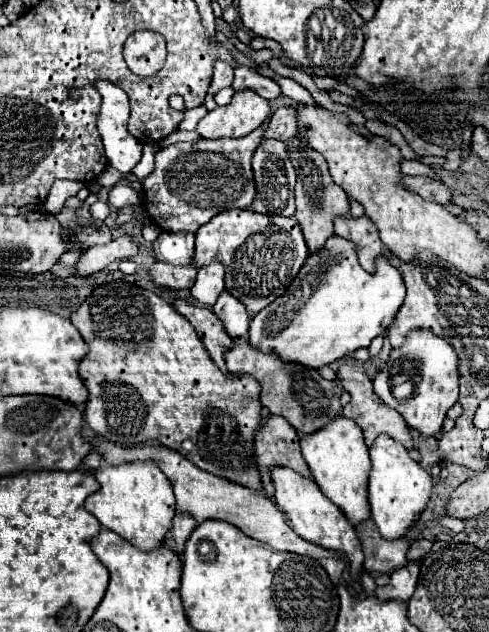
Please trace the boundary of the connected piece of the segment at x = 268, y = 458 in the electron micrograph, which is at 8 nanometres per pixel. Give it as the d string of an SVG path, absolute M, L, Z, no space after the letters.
M267 415L261 419L259 429L255 431L253 451L263 483L263 493L267 497L273 497L273 483L269 477L269 469L273 465L285 465L305 477L311 477L299 449L299 433L285 421L285 417Z

